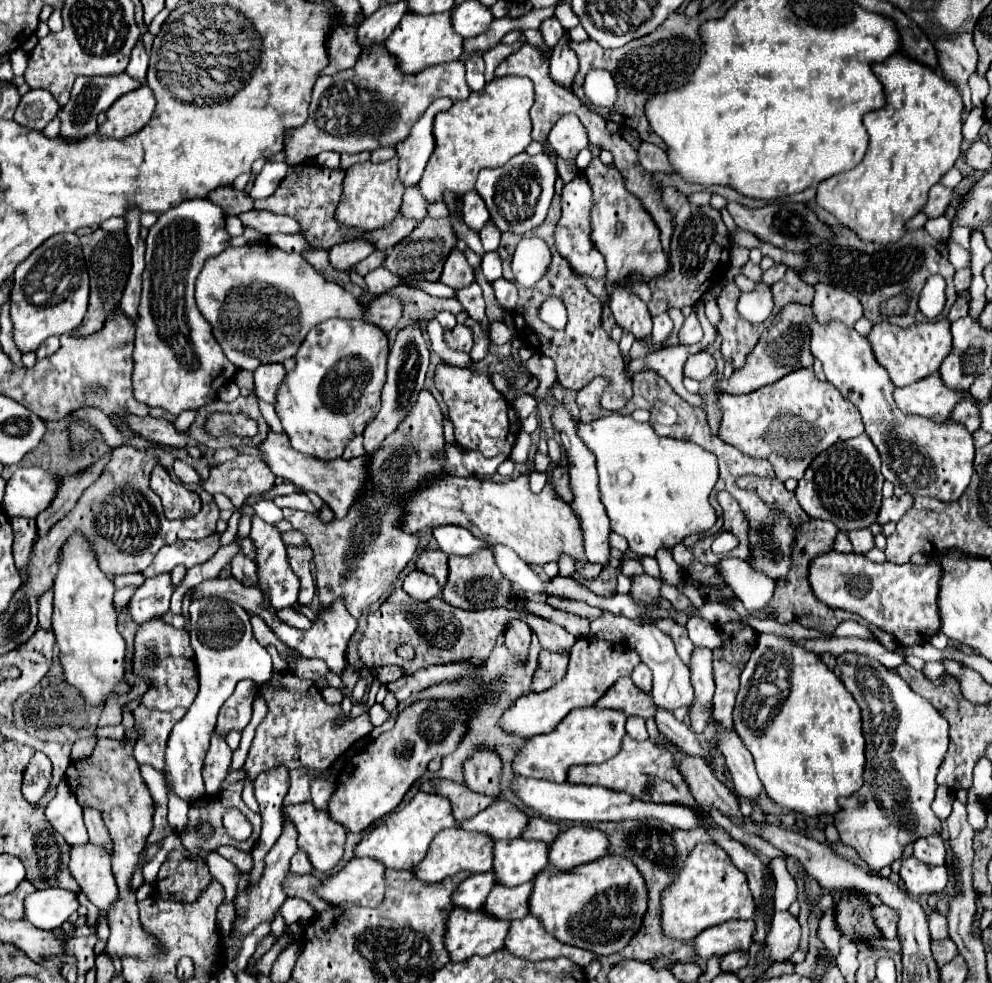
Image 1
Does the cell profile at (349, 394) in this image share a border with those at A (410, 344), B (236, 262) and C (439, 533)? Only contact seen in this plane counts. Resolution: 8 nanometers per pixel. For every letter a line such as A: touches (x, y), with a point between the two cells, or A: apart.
A: touches (381, 390)
B: touches (338, 318)
C: apart

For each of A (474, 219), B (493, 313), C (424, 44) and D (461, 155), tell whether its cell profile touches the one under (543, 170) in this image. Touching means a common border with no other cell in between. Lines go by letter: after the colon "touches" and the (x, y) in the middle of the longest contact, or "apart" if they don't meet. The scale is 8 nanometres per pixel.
A: touches (484, 202)
B: apart
C: apart
D: touches (496, 167)

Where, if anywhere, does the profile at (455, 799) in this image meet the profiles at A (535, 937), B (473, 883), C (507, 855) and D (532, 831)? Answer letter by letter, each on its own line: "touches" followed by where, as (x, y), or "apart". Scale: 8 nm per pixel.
A: apart
B: apart
C: apart
D: apart

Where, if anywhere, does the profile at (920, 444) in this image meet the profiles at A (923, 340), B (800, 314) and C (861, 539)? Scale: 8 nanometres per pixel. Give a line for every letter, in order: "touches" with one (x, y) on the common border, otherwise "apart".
A: touches (879, 363)
B: touches (808, 338)
C: apart

